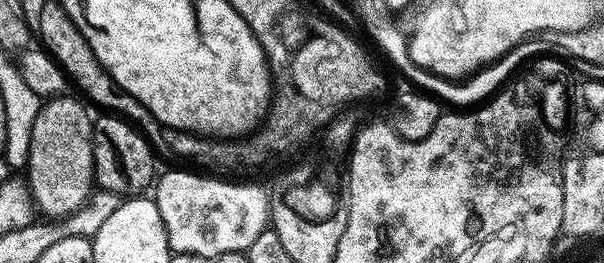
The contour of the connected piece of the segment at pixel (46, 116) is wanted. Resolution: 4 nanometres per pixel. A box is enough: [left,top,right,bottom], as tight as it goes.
[25,95,96,219]

